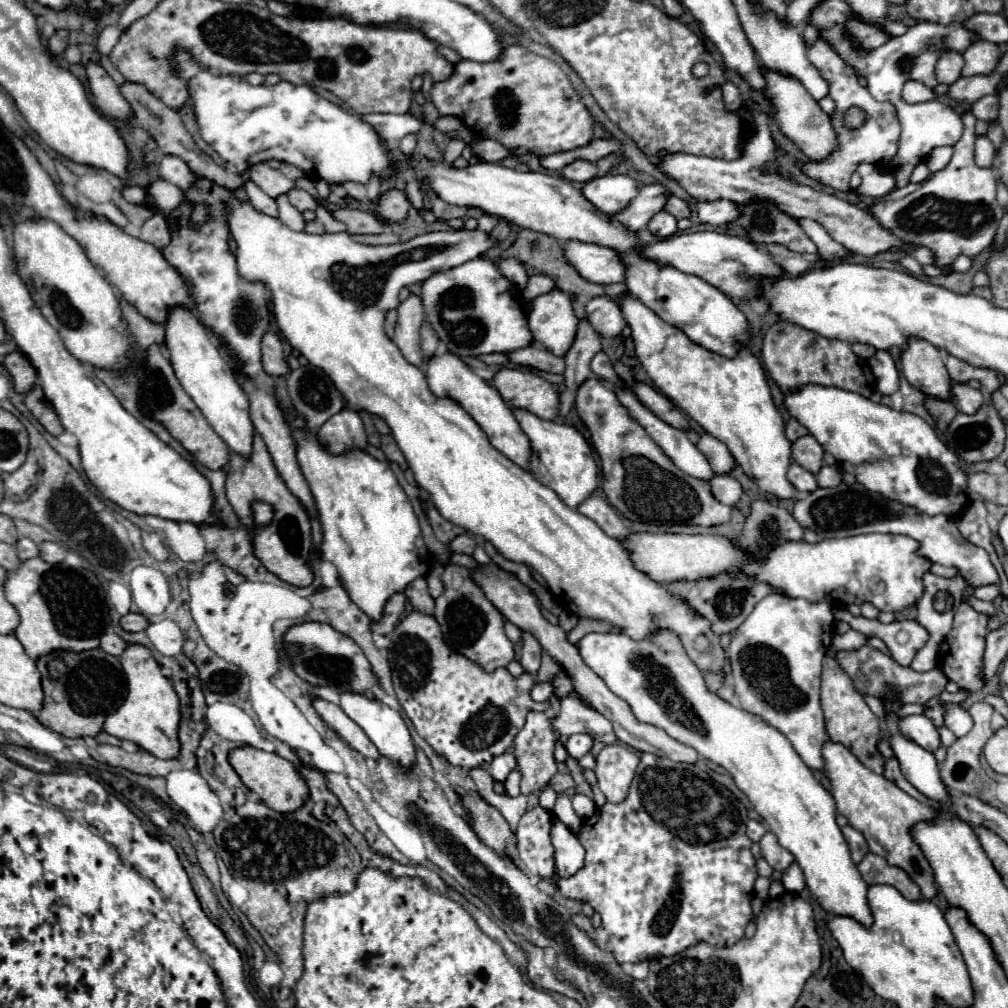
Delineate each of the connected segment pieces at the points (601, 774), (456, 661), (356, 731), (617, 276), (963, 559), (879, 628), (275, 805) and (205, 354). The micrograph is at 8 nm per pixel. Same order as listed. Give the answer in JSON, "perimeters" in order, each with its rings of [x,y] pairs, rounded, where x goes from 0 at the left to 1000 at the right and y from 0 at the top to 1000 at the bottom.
{"perimeters":[[[[605,738],[599,740],[591,752],[591,772],[593,782],[599,786],[603,796],[613,798],[619,796],[623,790],[631,760],[633,760],[633,746],[625,744],[619,738]]],[[[407,607],[387,631],[387,663],[393,690],[413,720],[415,728],[427,736],[427,740],[444,752],[446,758],[462,764],[470,760],[486,760],[488,754],[500,748],[512,728],[518,724],[522,706],[541,706],[545,695],[534,697],[526,692],[526,685],[532,679],[528,669],[514,673],[506,667],[492,665],[492,669],[480,669],[476,661],[448,649],[440,641],[437,621],[431,611]]],[[[313,692],[310,696],[310,700],[315,706],[315,710],[321,714],[321,718],[325,722],[329,722],[337,730],[339,736],[343,736],[347,742],[357,746],[361,752],[369,752],[369,754],[377,752],[377,746],[367,736],[367,732],[361,728],[361,724],[357,724],[357,720],[353,720],[353,716],[349,716],[337,704],[337,700],[333,700],[333,698],[325,696],[325,694],[319,694],[319,692]]],[[[567,238],[562,240],[560,250],[567,264],[575,268],[575,274],[583,276],[583,280],[611,282],[621,278],[621,264],[615,250],[611,250],[609,246]]],[[[833,480],[829,484],[812,484],[804,488],[800,494],[788,498],[786,512],[796,524],[808,526],[813,534],[837,534],[847,530],[861,530],[861,528],[879,528],[879,530],[895,530],[907,534],[911,542],[911,552],[921,554],[923,558],[931,558],[935,562],[948,562],[952,569],[960,575],[962,581],[976,581],[976,579],[990,579],[990,567],[982,558],[982,552],[976,544],[962,540],[952,526],[948,524],[946,516],[933,512],[919,512],[917,508],[895,502],[891,498],[879,496],[867,488],[851,488],[859,486],[853,480],[841,482]]],[[[831,601],[825,605],[825,609],[829,615],[843,619],[843,623],[853,625],[859,631],[867,629],[867,631],[875,633],[883,645],[883,651],[895,661],[901,661],[905,657],[907,649],[921,635],[921,627],[907,615],[875,619],[871,615],[861,615],[857,611],[845,611],[839,603],[831,603]]],[[[238,740],[238,742],[232,742],[226,746],[226,756],[238,770],[240,778],[248,786],[256,788],[258,794],[274,806],[290,806],[290,804],[298,802],[300,796],[306,792],[306,782],[304,782],[302,774],[298,774],[292,760],[286,754],[278,752],[276,748],[262,746],[262,744],[250,742],[250,740]]],[[[173,306],[163,325],[165,325],[165,345],[169,349],[175,375],[179,375],[183,387],[187,387],[198,409],[204,413],[206,421],[224,438],[228,448],[246,456],[250,452],[250,438],[252,438],[248,397],[240,387],[236,375],[232,373],[230,361],[218,351],[206,327],[188,308]]]]}

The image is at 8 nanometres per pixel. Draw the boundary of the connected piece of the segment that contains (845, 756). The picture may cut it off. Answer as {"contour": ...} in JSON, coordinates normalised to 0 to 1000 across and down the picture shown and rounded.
{"contour":[[[819,736],[815,748],[819,754],[823,786],[829,794],[833,808],[841,812],[843,819],[857,827],[863,845],[879,851],[881,857],[895,861],[903,869],[903,873],[911,877],[915,891],[925,893],[931,887],[927,865],[913,839],[907,835],[903,823],[911,815],[925,815],[929,812],[929,806],[923,800],[905,792],[903,788],[897,788],[897,784],[893,784],[887,776],[881,776],[881,772],[861,764],[857,758],[849,754],[849,750],[841,742],[827,736]]]}

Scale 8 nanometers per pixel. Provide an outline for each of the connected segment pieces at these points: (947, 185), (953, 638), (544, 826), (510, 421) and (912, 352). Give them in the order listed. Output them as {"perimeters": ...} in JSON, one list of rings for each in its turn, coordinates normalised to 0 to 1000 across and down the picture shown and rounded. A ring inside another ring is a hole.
{"perimeters":[[[[956,111],[956,133],[952,141],[948,141],[946,155],[937,169],[923,173],[913,183],[901,183],[885,188],[867,202],[865,208],[859,202],[853,202],[897,240],[923,246],[929,254],[929,264],[933,266],[942,264],[950,252],[966,256],[978,248],[986,240],[990,220],[996,212],[994,204],[988,200],[988,169],[970,167],[966,163],[966,123],[968,115],[964,111]]],[[[952,599],[952,603],[946,609],[944,625],[938,629],[938,633],[935,637],[933,663],[938,669],[938,673],[948,677],[954,685],[970,687],[976,681],[976,677],[972,677],[972,653],[976,649],[976,631],[980,629],[978,617],[980,617],[980,611],[964,605],[960,599]]],[[[532,800],[522,806],[512,823],[512,841],[522,863],[532,869],[550,869],[550,841],[546,835],[548,808]]],[[[442,349],[440,353],[431,353],[429,359],[423,361],[423,375],[427,381],[427,387],[437,393],[437,395],[446,395],[450,399],[454,399],[470,417],[472,421],[480,427],[480,431],[484,433],[486,440],[498,448],[502,454],[506,454],[512,462],[516,462],[518,466],[526,468],[526,452],[528,452],[528,442],[524,438],[524,433],[518,429],[516,421],[512,419],[506,403],[500,401],[500,397],[496,395],[494,387],[488,385],[480,375],[472,373],[456,355],[452,355],[450,351]]],[[[901,335],[893,353],[899,377],[921,393],[942,397],[942,375],[929,343],[915,335]]]]}

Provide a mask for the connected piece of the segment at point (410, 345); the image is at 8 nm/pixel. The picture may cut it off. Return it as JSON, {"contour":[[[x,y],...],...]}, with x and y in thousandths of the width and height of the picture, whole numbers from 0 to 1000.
{"contour":[[[407,292],[397,304],[395,304],[395,317],[393,317],[393,329],[389,339],[397,345],[401,355],[409,359],[415,365],[421,365],[419,359],[419,347],[417,347],[417,323],[421,319],[421,304],[419,296],[413,292]]]}

